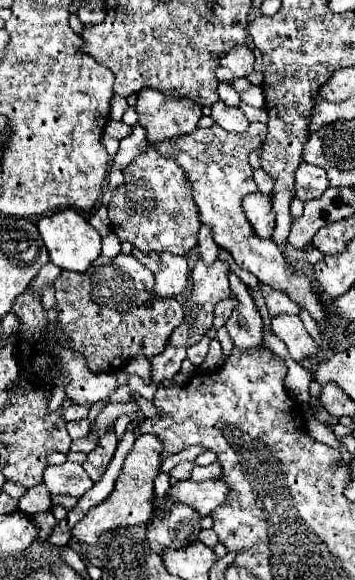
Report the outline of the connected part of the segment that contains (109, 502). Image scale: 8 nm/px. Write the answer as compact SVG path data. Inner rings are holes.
M140 435L132 447L132 451L126 455L122 471L116 479L116 489L112 489L112 493L104 499L104 503L96 505L96 509L90 509L80 523L76 523L72 527L72 539L76 539L78 543L86 543L86 545L96 545L98 537L102 531L110 531L110 529L118 529L118 527L134 527L134 525L146 525L152 517L152 497L154 497L154 477L160 471L160 463L162 463L162 445L158 441L158 437L148 435Z

